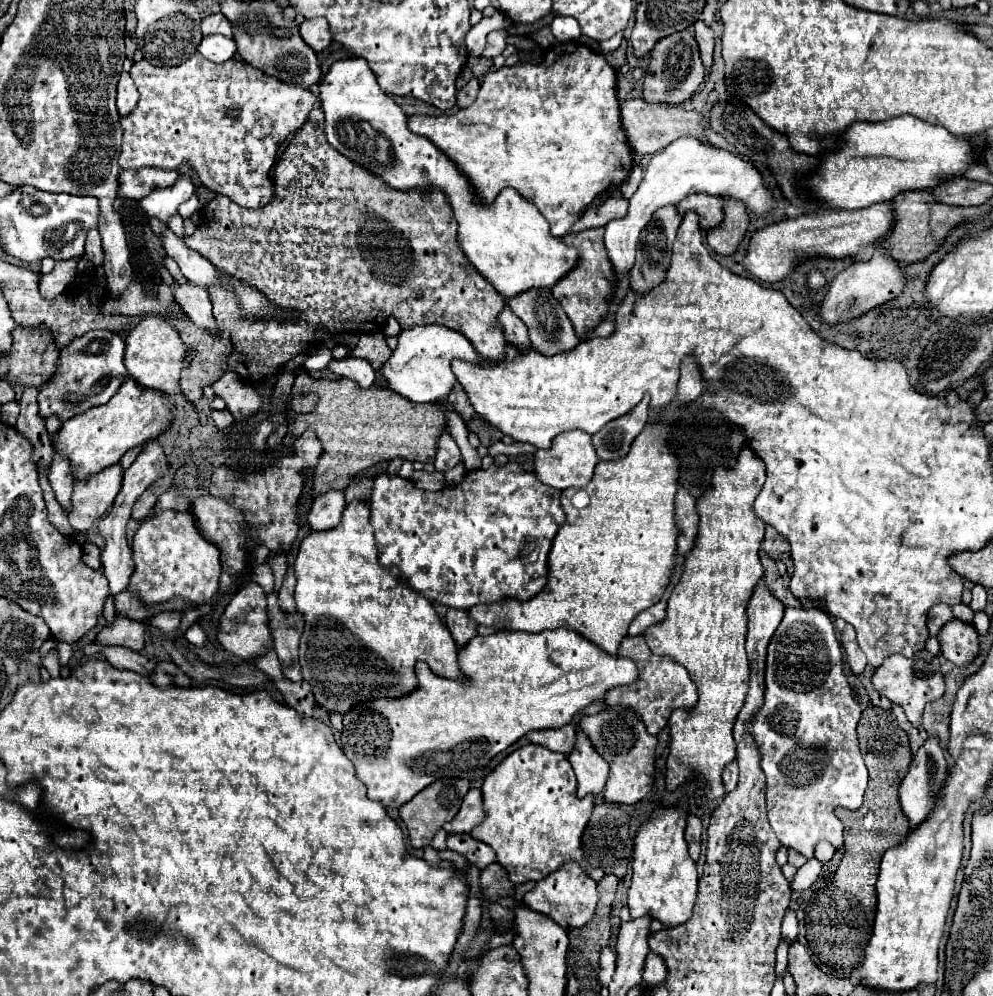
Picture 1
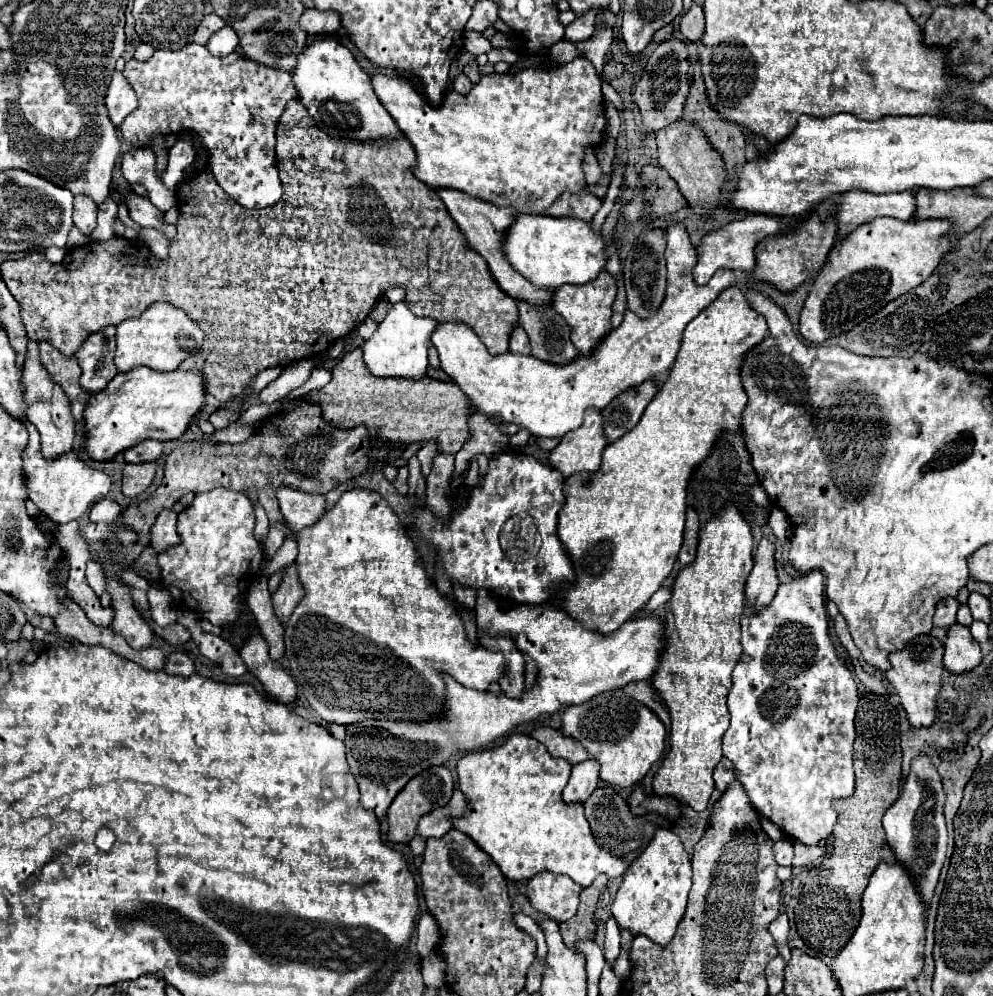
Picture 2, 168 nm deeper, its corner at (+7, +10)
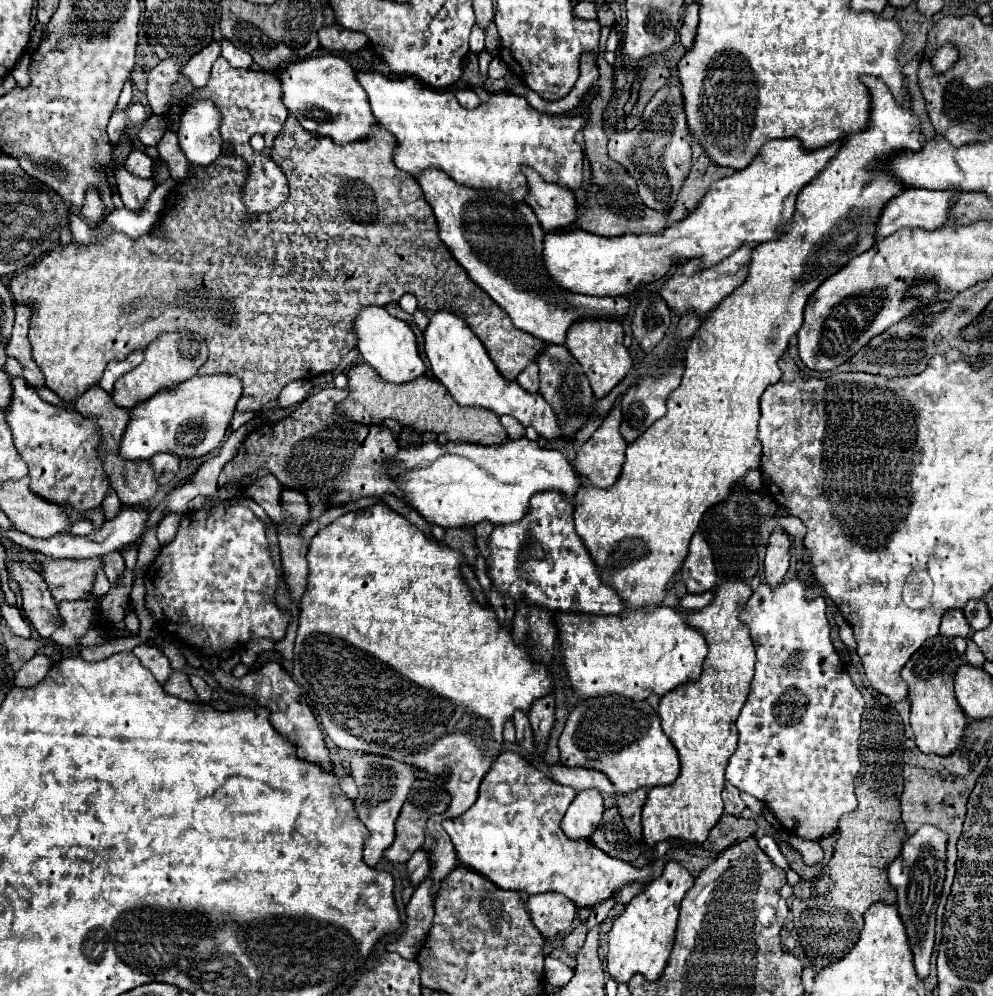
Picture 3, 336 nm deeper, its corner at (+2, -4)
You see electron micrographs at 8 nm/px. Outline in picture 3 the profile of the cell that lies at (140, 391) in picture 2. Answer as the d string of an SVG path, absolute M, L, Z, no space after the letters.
M213 374L213 376L193 376L187 382L171 388L171 392L159 392L149 402L131 408L131 420L127 424L125 436L121 440L121 456L127 460L149 460L155 454L171 452L181 458L201 458L213 452L225 438L225 432L231 424L237 400L241 398L243 384L233 374Z

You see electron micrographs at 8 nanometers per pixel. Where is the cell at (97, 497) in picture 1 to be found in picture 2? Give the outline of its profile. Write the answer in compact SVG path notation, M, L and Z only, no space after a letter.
M24 419L23 423L30 432L30 442L24 452L24 476L26 476L30 500L40 508L40 512L50 516L58 524L66 524L82 518L84 514L88 514L92 504L96 504L108 494L110 478L104 472L90 468L84 460L76 456L76 452L62 454L62 458L56 458L54 462L48 464L40 454L40 438L36 434L36 428L27 419Z

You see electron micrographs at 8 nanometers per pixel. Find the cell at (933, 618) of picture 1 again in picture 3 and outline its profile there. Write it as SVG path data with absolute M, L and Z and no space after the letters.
M949 610L949 612L945 612L945 616L941 620L939 632L943 636L955 638L955 636L969 636L971 628L969 628L969 622L965 620L965 614L961 610Z

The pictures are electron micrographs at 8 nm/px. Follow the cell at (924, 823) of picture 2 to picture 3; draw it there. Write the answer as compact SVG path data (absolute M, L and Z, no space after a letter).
M931 824L921 826L903 844L901 856L889 866L889 884L897 890L897 910L905 924L909 946L913 952L913 962L919 980L929 976L929 962L935 944L935 912L945 880L945 844L947 836L943 830Z

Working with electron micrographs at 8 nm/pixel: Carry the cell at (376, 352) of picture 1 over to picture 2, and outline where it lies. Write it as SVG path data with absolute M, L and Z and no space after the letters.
M356 348L346 352L342 360L332 368L332 380L320 388L306 394L310 404L322 408L322 420L340 430L352 430L356 426L366 426L370 440L380 440L382 444L420 444L436 440L440 452L456 454L468 440L468 416L470 402L466 394L448 382L440 382L424 376L420 382L406 378L376 378L362 360L362 350Z

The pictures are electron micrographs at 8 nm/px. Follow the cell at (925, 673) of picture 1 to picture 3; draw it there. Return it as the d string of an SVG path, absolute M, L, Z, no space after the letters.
M935 636L929 638L925 646L921 646L905 664L901 676L909 686L909 700L911 700L911 728L915 732L917 748L923 754L939 754L949 756L953 754L965 736L967 716L961 710L955 692L953 692L953 678L963 658L957 654L955 644L951 638Z

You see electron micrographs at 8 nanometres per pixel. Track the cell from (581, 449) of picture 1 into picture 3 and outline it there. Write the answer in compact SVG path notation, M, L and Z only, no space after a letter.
M613 408L597 432L581 446L575 462L577 474L587 486L609 488L621 474L627 442L619 434L621 408Z

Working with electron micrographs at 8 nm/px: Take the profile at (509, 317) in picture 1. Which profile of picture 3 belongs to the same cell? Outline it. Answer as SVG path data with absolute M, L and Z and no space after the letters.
M533 362L533 364L529 364L529 366L519 374L517 384L521 384L521 388L525 388L527 392L537 394L537 392L539 392L539 378L537 378L537 374L539 374L539 366Z

